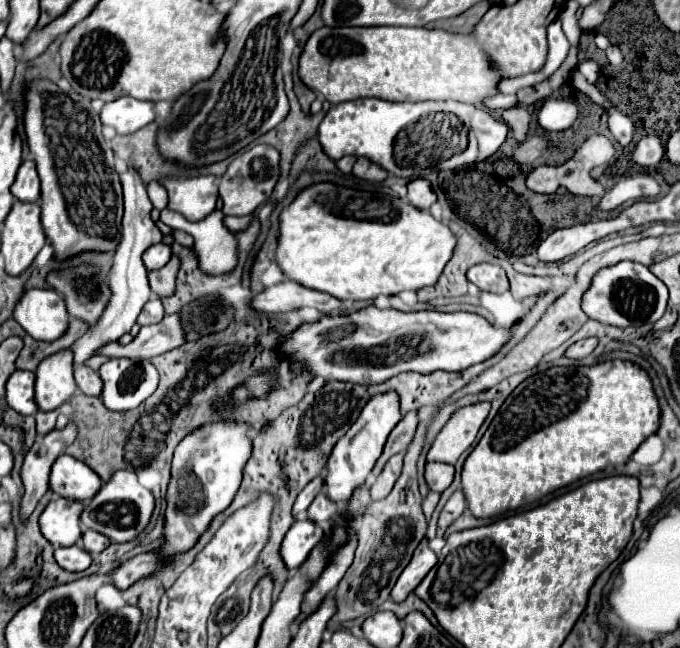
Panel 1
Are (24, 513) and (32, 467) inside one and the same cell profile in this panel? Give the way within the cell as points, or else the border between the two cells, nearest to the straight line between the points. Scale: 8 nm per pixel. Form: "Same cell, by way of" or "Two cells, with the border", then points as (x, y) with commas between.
Same cell, by way of (29, 490)

